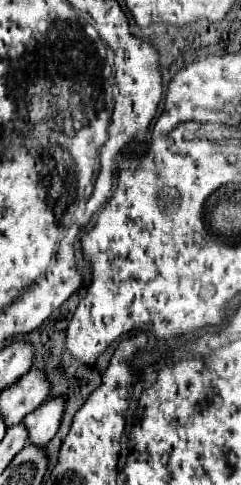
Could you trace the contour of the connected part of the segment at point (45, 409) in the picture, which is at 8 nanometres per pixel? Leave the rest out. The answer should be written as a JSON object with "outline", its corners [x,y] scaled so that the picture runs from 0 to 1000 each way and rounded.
{"outline":[[[253,819],[237,827],[187,827],[137,852],[104,856],[95,876],[120,893],[120,913],[187,922],[237,893],[253,868]]]}

